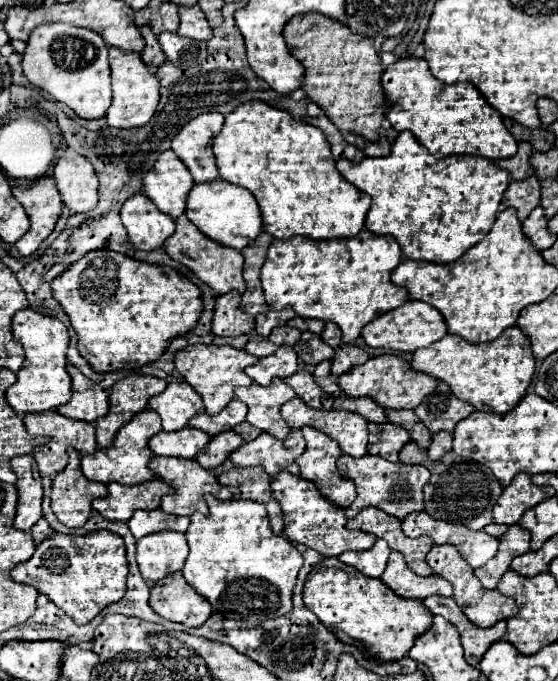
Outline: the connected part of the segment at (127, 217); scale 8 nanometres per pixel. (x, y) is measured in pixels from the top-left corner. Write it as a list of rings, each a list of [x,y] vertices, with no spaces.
[[[134,194],[124,202],[122,224],[138,250],[156,250],[174,232],[174,220],[160,212],[144,194]]]

